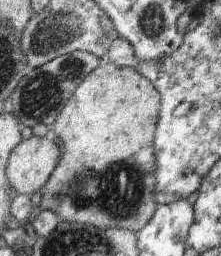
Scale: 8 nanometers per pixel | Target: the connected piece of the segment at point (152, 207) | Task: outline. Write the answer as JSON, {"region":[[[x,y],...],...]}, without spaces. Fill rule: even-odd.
{"region":[[[105,60],[86,75],[60,111],[56,122],[49,127],[54,132],[53,139],[62,145],[64,154],[40,191],[42,201],[38,207],[41,211],[52,211],[62,221],[66,219],[102,229],[112,227],[136,233],[147,225],[158,207],[154,200],[154,135],[159,121],[160,99],[156,87],[132,67],[118,68]],[[86,193],[90,197],[98,197],[100,203],[86,203]]]}

